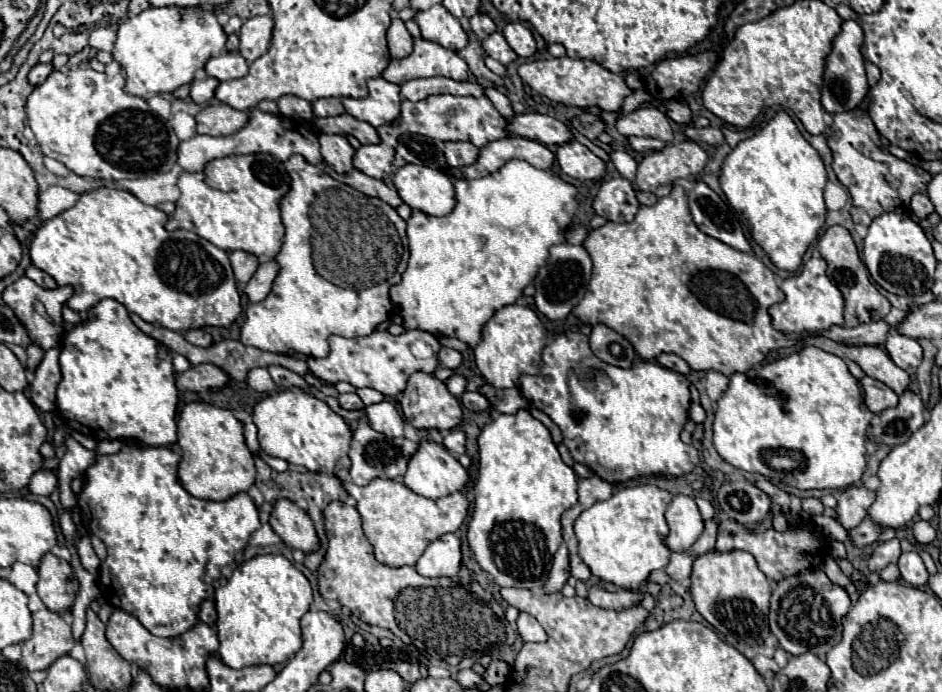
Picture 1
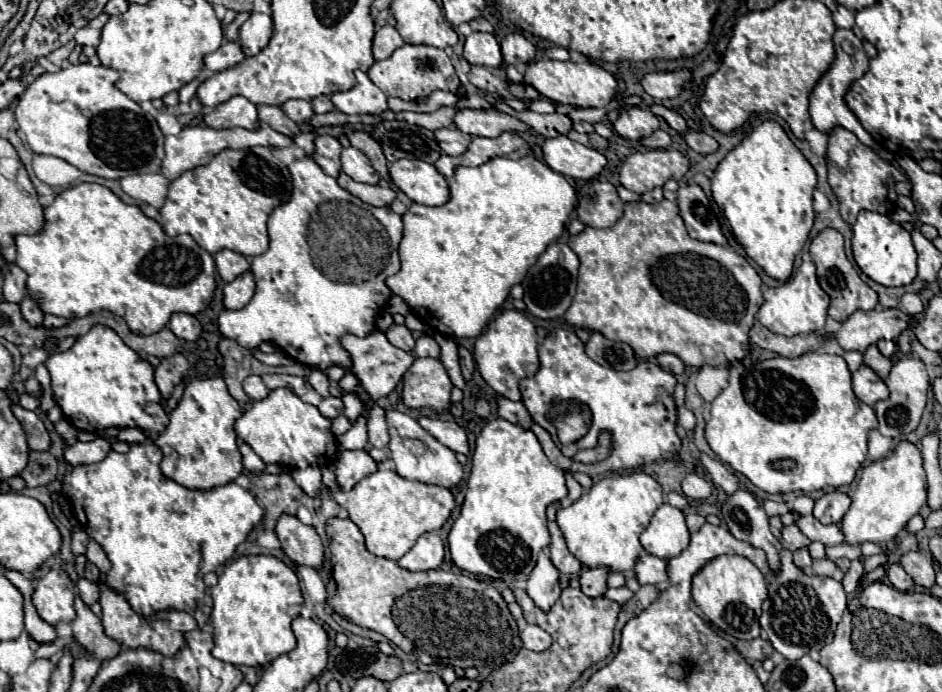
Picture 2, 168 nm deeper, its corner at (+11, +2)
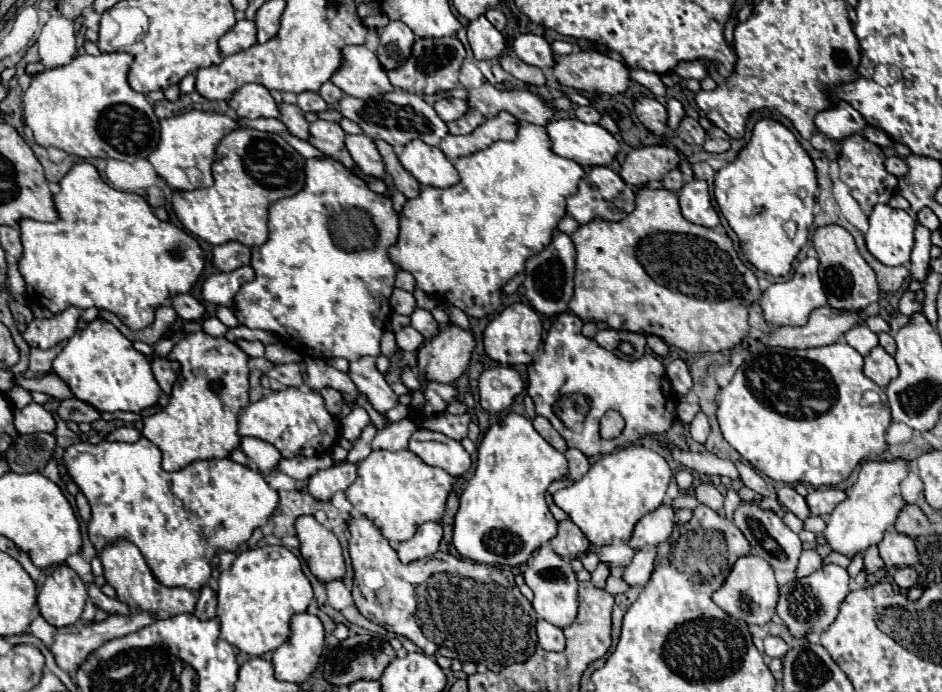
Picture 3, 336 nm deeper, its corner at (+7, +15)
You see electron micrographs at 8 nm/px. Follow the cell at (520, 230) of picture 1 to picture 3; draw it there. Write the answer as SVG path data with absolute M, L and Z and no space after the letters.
M526 124L526 126L520 126L518 130L518 138L514 142L494 142L492 146L488 146L486 150L480 150L480 152L474 152L474 154L468 154L468 156L460 156L456 158L454 162L454 168L458 170L460 174L460 182L452 188L424 188L420 190L420 194L416 198L410 198L404 208L402 208L402 214L400 214L400 236L398 236L398 242L396 246L390 248L390 260L400 268L400 270L406 270L414 276L416 280L416 288L424 290L428 296L432 296L434 300L438 302L448 302L456 308L460 308L466 316L472 316L472 318L484 318L492 312L498 310L498 306L502 304L502 288L504 284L516 276L518 272L524 270L524 264L530 256L534 256L536 252L540 252L542 248L546 248L550 242L552 242L552 234L558 226L558 222L566 216L566 198L576 194L576 188L578 188L578 182L582 180L584 176L584 170L580 164L576 164L574 160L568 160L568 158L562 158L558 154L552 152L552 142L546 134L546 128L544 126L536 126L536 124Z

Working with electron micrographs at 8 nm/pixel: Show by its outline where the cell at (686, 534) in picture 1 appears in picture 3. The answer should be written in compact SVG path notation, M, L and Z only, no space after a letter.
M662 504L654 512L642 516L634 528L634 536L630 538L628 546L642 548L646 544L656 546L668 540L676 526L676 510L670 504Z

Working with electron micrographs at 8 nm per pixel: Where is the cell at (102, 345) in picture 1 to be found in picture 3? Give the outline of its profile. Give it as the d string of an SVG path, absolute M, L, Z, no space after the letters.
M102 318L86 324L84 330L76 332L62 352L52 362L56 372L72 390L72 394L94 406L98 412L136 412L154 406L160 400L160 386L150 370L150 362L144 354L134 350L132 342L118 332L118 328Z

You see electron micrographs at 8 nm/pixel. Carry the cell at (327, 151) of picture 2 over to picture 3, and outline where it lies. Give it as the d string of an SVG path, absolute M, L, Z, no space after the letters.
M316 120L310 124L308 142L314 148L318 148L322 154L340 160L346 168L354 168L354 160L350 158L346 146L344 146L344 138L346 138L346 132L336 122Z

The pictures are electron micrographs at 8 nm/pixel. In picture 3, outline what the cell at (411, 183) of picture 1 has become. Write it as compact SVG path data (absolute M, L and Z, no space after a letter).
M422 140L408 142L398 160L424 186L450 188L460 182L456 168L440 152L440 148L428 146Z

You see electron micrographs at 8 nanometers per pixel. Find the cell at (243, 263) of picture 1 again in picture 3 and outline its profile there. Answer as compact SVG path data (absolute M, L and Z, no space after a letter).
M226 242L214 246L214 266L222 272L232 272L240 266L250 264L250 248L240 242Z

